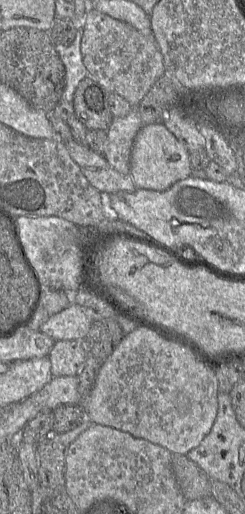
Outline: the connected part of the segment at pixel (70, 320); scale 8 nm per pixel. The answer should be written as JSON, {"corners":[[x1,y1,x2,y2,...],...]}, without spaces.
{"corners":[[69,304,62,311,51,315,39,331,57,340,84,340,93,320,84,309,75,304]]}

